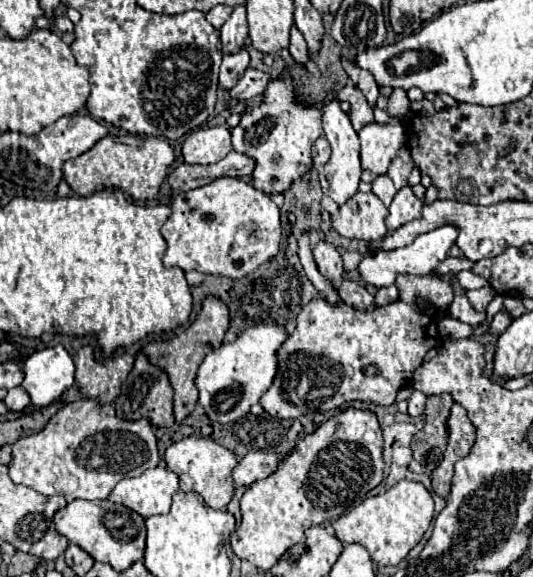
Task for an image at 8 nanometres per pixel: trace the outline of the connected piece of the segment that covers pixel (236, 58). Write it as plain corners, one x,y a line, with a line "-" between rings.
245,47
239,49
237,53
225,53
223,63
221,63
219,85
223,89
233,89
237,85
237,81
243,77
247,67
249,67
249,53

